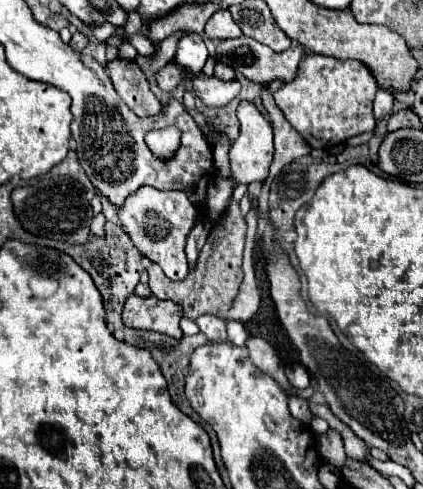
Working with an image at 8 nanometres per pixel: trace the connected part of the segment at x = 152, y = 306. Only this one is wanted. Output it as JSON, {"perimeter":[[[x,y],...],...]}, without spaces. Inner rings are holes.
{"perimeter":[[[137,294],[129,296],[129,300],[125,300],[121,318],[123,324],[133,330],[161,332],[175,340],[183,338],[183,332],[179,328],[179,320],[183,318],[181,306],[171,300],[159,300],[153,294],[147,298],[141,298]]]}

